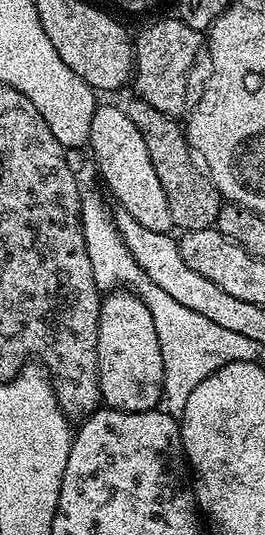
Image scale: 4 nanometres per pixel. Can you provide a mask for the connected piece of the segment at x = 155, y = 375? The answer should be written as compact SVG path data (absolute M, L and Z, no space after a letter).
M113 289L100 300L96 364L104 407L126 413L155 411L166 395L162 349L154 329L154 317L143 299L131 289Z

